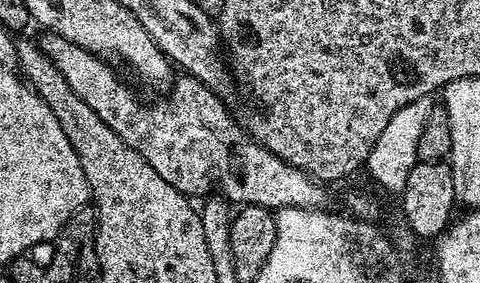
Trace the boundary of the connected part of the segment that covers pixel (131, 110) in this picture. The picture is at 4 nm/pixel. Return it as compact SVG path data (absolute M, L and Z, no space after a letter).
M52 33L42 34L42 39L39 39L39 46L41 52L52 61L55 65L55 69L59 69L59 73L63 73L63 81L67 81L67 85L71 85L71 89L75 89L75 97L79 97L87 105L91 105L91 109L95 109L97 116L102 119L107 126L111 128L118 135L121 140L127 145L131 145L131 149L135 149L135 153L139 153L147 161L147 165L151 165L151 169L155 169L155 173L159 173L159 177L163 177L163 181L167 181L167 185L171 185L176 191L182 191L187 197L194 197L193 195L201 195L205 197L210 194L209 191L213 186L217 186L222 196L228 199L230 204L233 205L248 205L250 207L268 207L270 209L280 209L283 207L308 207L310 209L321 209L326 206L325 203L325 191L326 188L322 186L318 180L313 176L306 173L306 171L300 171L298 167L292 167L290 163L284 163L279 157L275 157L275 153L268 151L263 145L259 145L250 136L248 130L244 126L241 127L235 120L229 116L229 111L223 104L217 100L218 92L214 88L206 87L204 83L198 81L193 75L186 75L184 73L178 74L177 84L173 87L173 92L169 95L169 103L165 103L160 107L159 104L153 103L140 103L139 100L133 96L133 91L125 83L120 83L117 80L117 75L112 71L110 64L106 60L102 59L99 55L93 55L87 49L83 49L79 45L75 45L71 41L67 41L63 37Z

